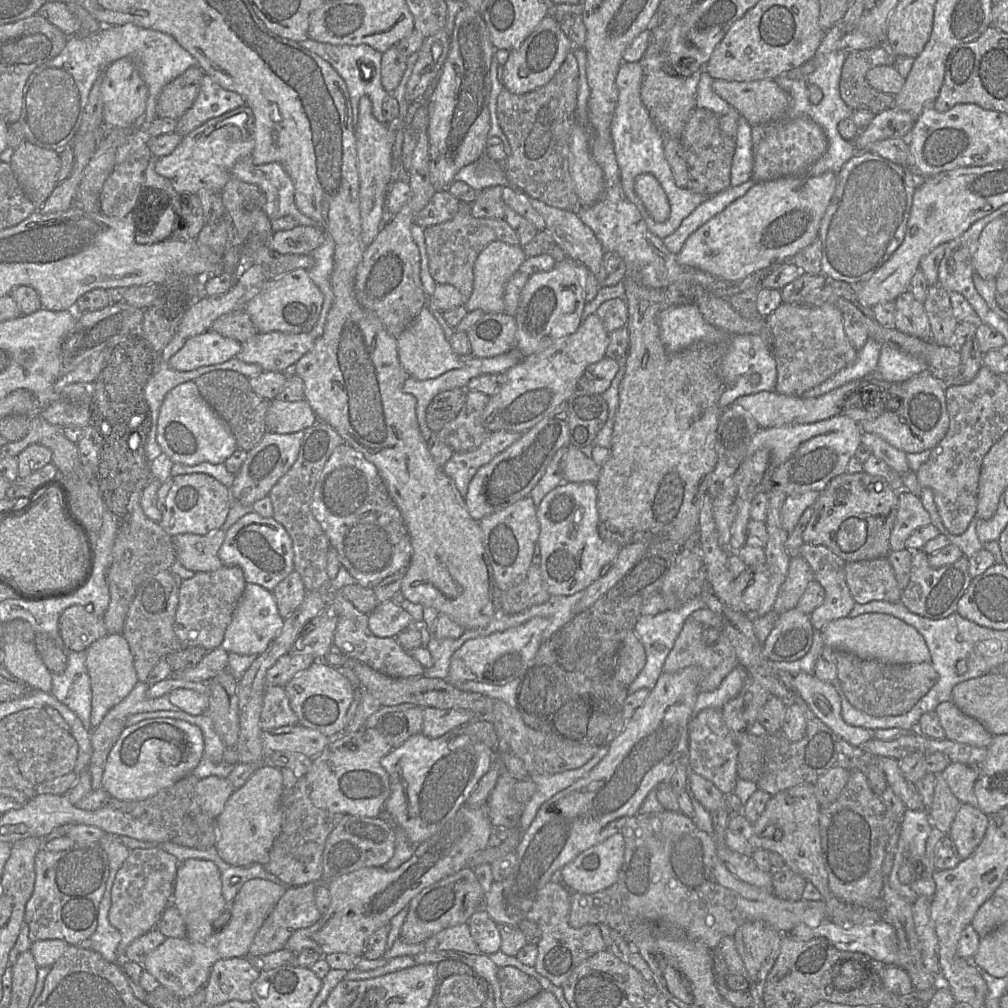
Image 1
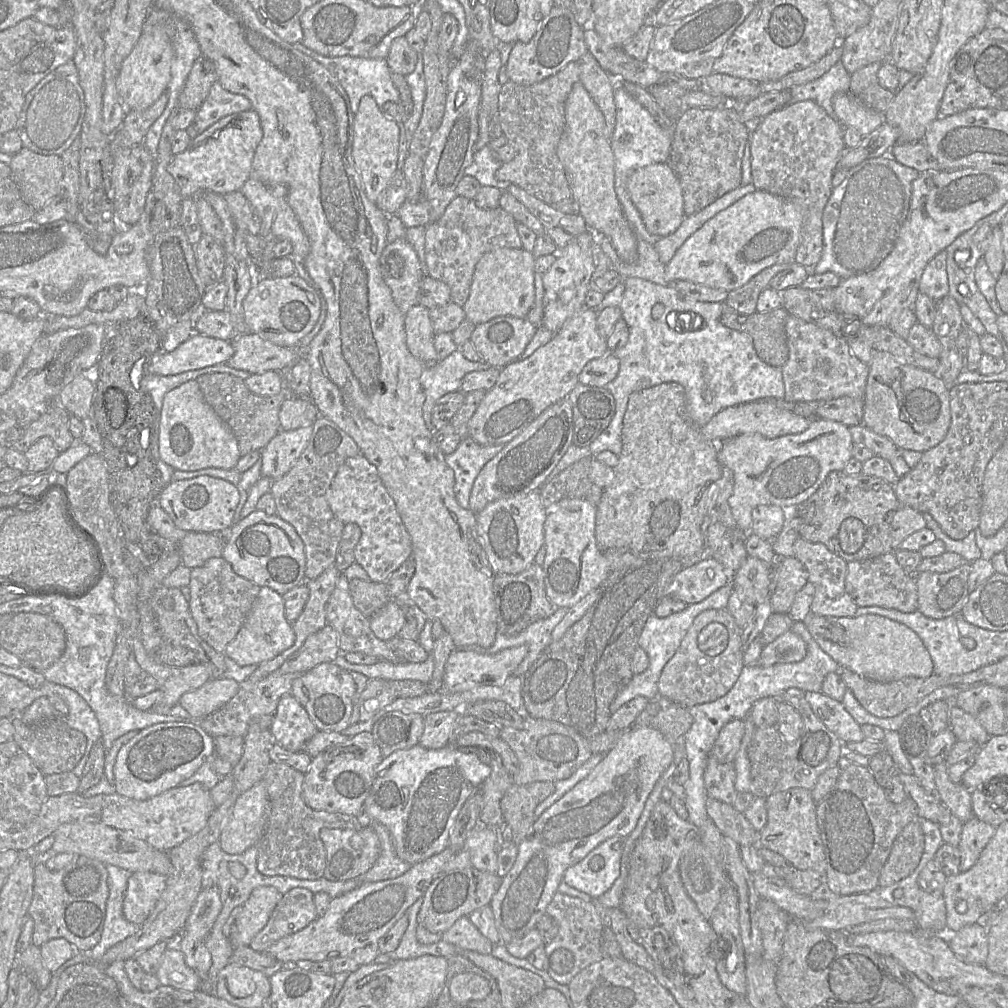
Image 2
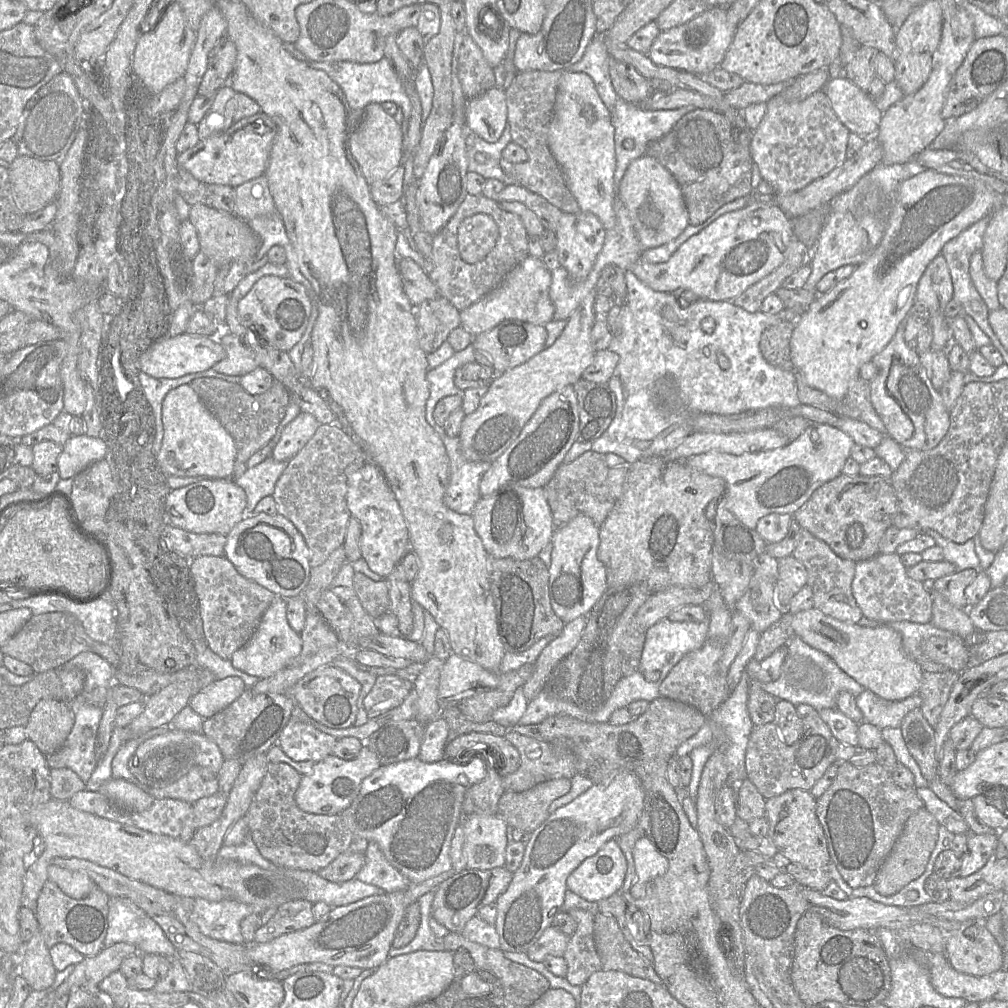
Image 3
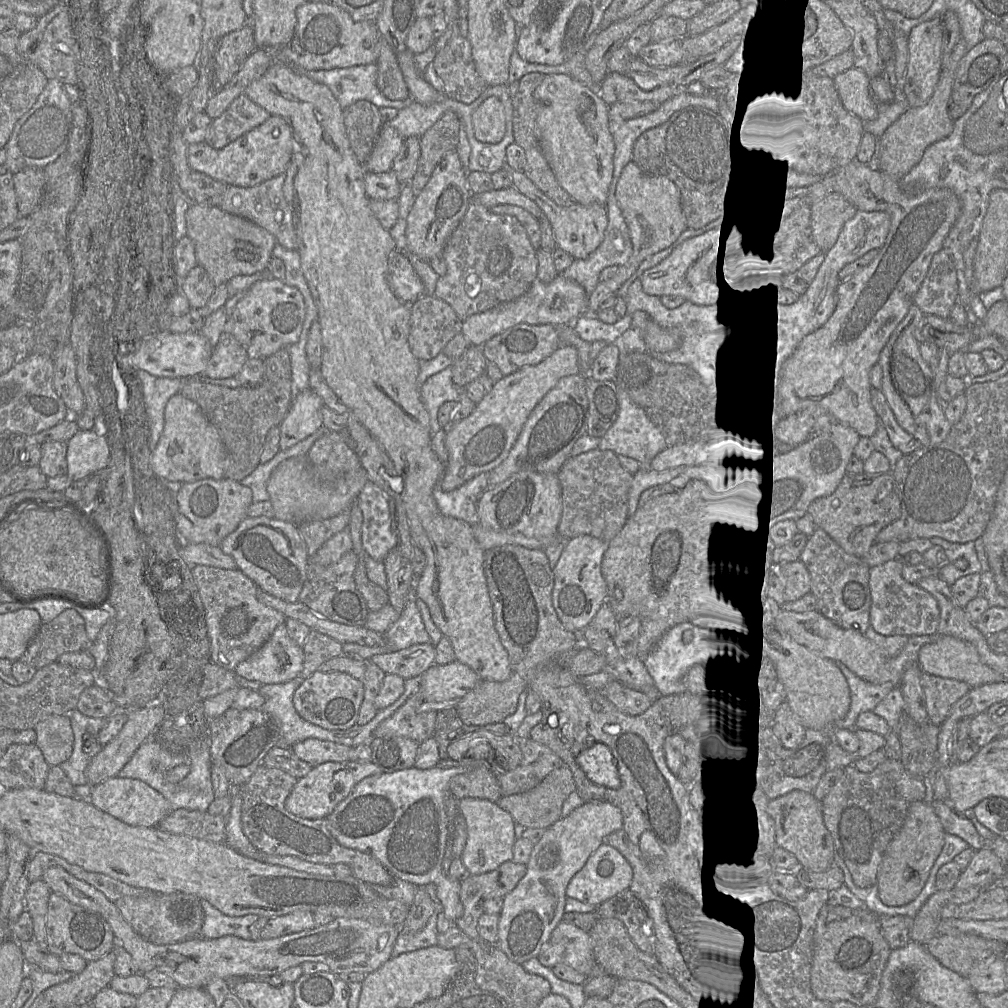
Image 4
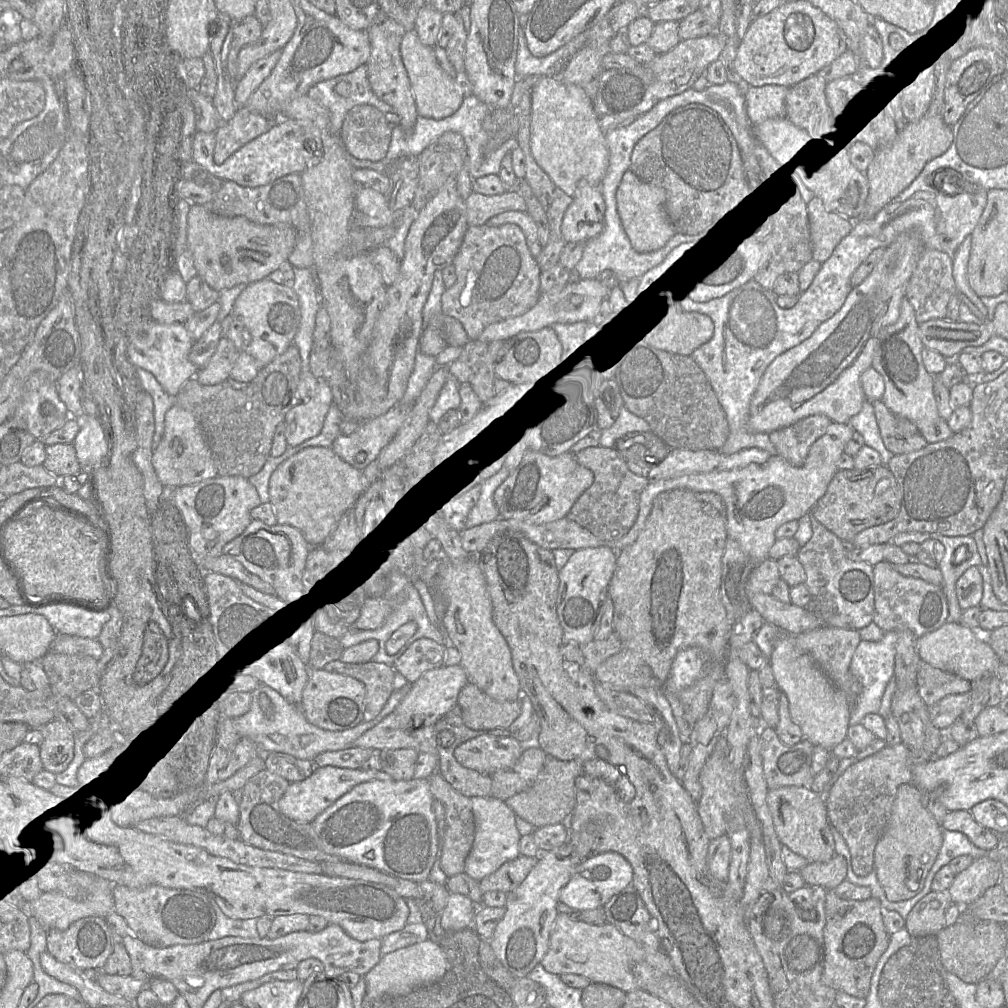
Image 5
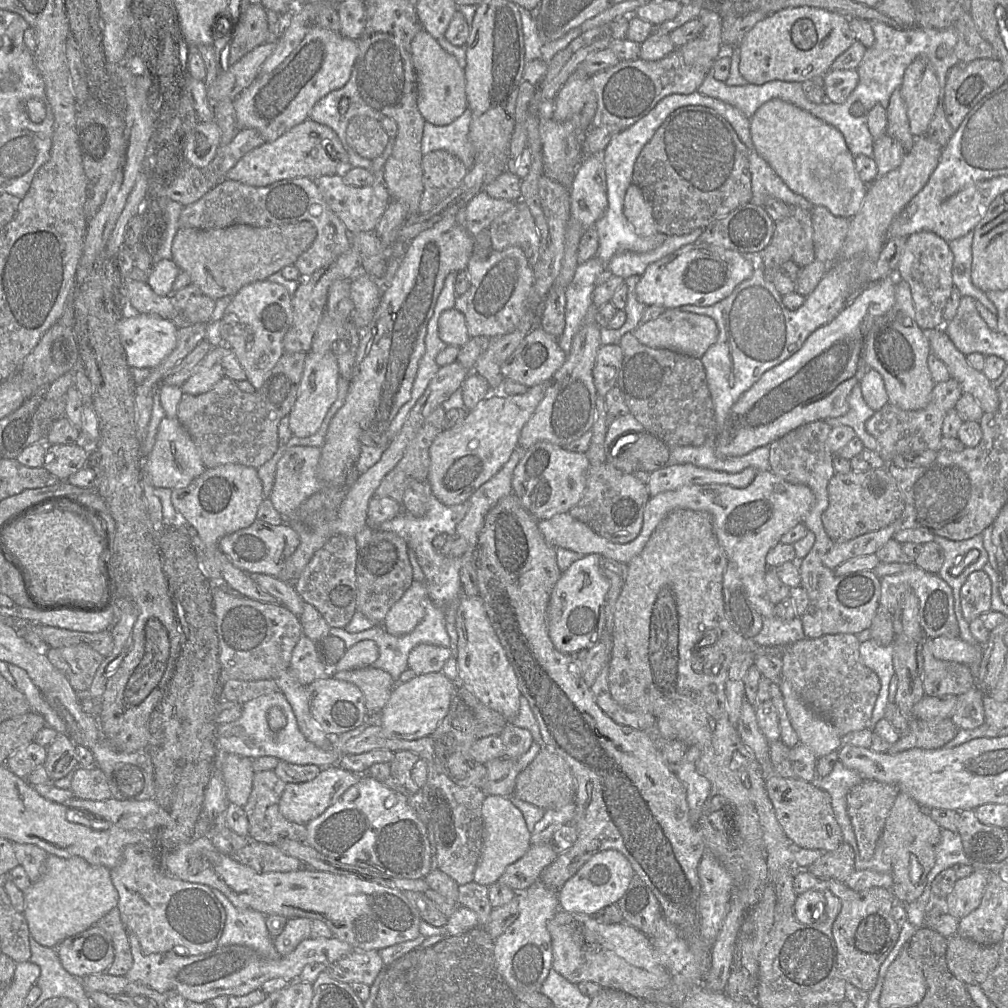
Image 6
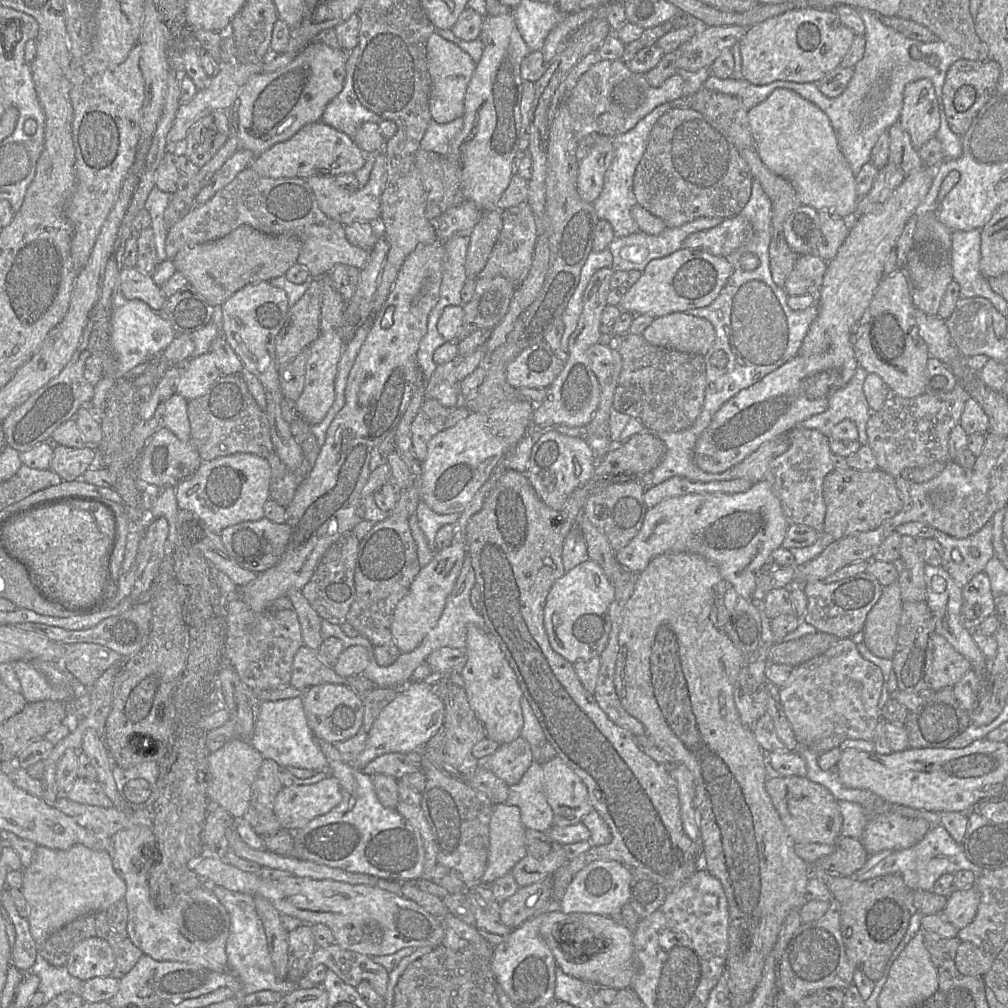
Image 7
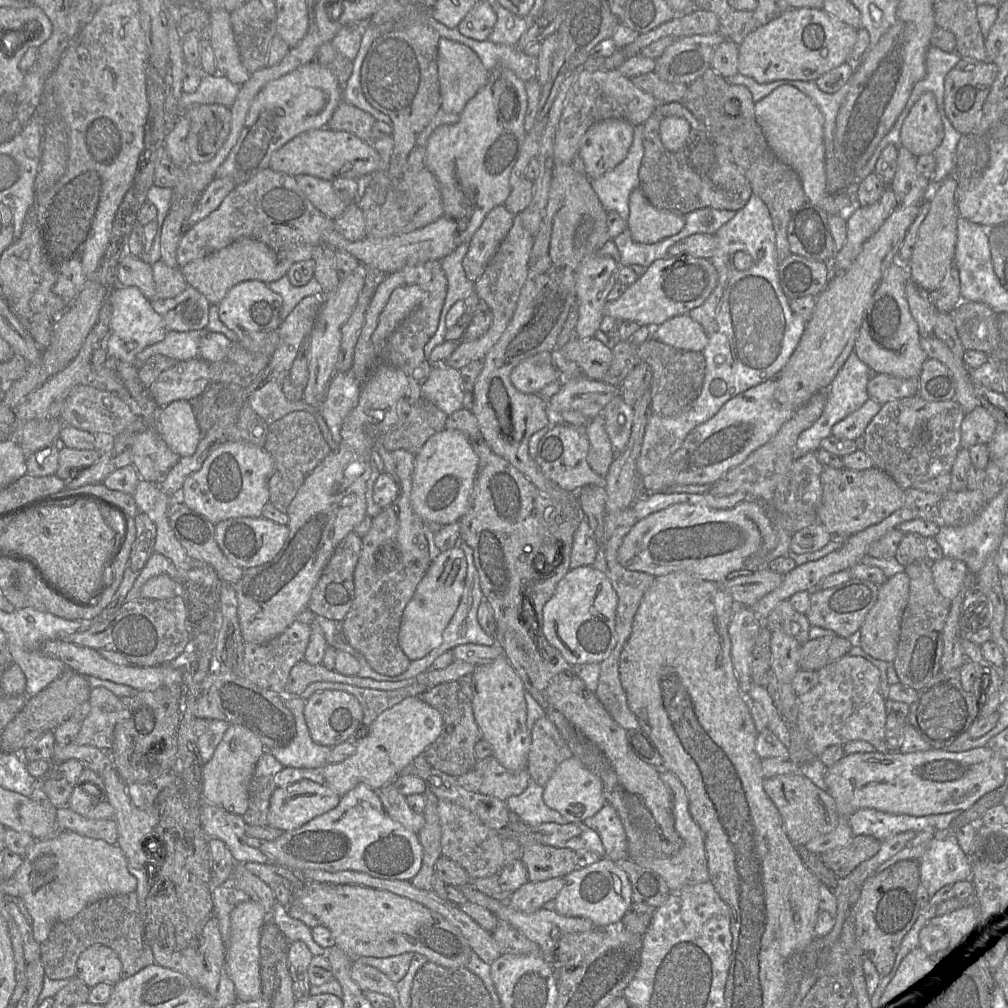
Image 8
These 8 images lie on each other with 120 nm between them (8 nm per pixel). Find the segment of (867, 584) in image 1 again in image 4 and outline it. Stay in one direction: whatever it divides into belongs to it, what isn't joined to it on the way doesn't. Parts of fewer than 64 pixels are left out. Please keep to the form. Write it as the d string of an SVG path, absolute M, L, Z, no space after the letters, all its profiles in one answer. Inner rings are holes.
M897 557L869 567L869 623L883 635L935 635L940 622L937 600L917 584L906 581L902 576L902 566L902 560Z

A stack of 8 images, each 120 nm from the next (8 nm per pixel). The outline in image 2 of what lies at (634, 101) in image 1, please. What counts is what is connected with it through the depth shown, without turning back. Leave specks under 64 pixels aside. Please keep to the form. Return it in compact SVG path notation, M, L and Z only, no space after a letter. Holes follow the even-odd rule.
M617 83L614 90L614 102L616 107L616 123L611 135L611 149L614 155L614 188L622 208L622 211L630 224L635 237L654 245L660 238L658 235L649 233L640 213L634 206L628 189L627 182L630 174L643 166L654 163L669 163L671 157L671 145L673 130L666 131L651 116L647 109L634 100L620 83ZM629 134L631 140L628 143L622 143L621 137Z

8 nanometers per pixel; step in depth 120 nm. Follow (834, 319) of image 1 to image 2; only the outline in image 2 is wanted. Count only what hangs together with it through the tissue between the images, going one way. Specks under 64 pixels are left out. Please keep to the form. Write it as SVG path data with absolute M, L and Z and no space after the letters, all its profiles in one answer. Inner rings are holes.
M790 314L785 330L789 357L781 367L785 387L783 400L795 403L829 401L843 396L864 399L869 368L853 355L844 338ZM819 360L829 362L827 372L818 369Z

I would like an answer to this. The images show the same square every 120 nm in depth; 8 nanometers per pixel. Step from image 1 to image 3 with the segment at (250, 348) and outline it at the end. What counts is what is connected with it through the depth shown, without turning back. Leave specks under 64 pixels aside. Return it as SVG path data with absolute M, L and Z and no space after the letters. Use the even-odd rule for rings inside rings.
M222 331L217 339L223 346L226 357L212 367L216 372L243 376L259 367L253 351L236 335Z

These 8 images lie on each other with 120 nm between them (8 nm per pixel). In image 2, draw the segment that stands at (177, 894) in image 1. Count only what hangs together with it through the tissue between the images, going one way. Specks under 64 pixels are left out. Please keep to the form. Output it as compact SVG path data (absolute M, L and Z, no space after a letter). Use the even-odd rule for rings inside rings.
M217 887L202 889L175 944L183 953L187 966L201 979L202 985L212 965L206 939L221 909L219 889Z

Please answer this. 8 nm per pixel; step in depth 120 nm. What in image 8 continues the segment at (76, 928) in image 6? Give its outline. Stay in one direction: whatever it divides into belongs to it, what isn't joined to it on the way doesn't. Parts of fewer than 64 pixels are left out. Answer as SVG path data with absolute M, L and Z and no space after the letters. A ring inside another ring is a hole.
M60 830L48 839L34 839L12 877L32 918L33 937L39 944L48 937L55 923L74 917L103 897L133 892L137 885L118 845L67 830Z

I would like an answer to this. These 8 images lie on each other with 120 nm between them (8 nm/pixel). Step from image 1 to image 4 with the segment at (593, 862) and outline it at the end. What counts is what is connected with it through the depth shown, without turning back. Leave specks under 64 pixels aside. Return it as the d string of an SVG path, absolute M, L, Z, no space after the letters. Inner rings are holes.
M603 843L570 880L566 888L566 896L585 904L599 906L618 893L628 890L632 878L633 871L626 858L614 847Z

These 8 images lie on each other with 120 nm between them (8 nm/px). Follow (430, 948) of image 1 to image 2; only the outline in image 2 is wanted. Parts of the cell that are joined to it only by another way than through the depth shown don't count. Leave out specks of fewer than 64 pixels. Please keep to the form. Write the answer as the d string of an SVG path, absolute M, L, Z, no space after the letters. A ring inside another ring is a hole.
M468 916L457 919L453 926L441 935L441 938L442 941L453 944L458 948L481 954L491 954L494 947L494 944L482 935Z

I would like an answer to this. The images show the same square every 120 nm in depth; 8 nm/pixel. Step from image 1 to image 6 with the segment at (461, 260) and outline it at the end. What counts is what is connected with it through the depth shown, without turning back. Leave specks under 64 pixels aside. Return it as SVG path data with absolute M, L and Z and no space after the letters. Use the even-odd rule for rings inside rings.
M510 246L501 251L491 250L487 257L474 257L472 254L466 272L470 286L464 294L456 297L454 308L464 315L470 338L476 336L493 338L514 331L526 313L526 302L534 285L534 271L523 250L517 246Z

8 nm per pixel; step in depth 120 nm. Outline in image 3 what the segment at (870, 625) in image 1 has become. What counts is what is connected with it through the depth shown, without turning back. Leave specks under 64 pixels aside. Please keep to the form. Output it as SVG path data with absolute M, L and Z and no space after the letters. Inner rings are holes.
M812 607L791 615L791 626L794 635L799 636L811 647L829 655L858 684L880 698L887 701L899 701L918 693L923 670L916 661L906 654L902 644L902 636L889 625L882 623L876 627L864 627L858 623L837 620Z

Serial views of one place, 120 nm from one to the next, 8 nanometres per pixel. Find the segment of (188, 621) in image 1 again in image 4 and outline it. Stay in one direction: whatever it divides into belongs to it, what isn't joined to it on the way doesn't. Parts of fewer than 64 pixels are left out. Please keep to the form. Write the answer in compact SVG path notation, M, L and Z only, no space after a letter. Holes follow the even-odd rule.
M205 565L191 567L205 608L205 622L211 642L211 663L234 670L262 647L280 624L285 624L286 617L258 600L258 586L239 569L228 570Z

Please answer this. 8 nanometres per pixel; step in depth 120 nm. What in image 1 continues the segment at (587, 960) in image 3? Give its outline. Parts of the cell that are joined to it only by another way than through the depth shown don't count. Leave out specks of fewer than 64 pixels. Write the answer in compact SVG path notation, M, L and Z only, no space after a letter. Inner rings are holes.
M549 882L538 896L526 915L526 920L535 922L542 931L538 947L538 956L534 968L556 986L563 983L583 961L598 952L607 950L599 925L588 924L574 928L569 923L571 893L561 884Z

